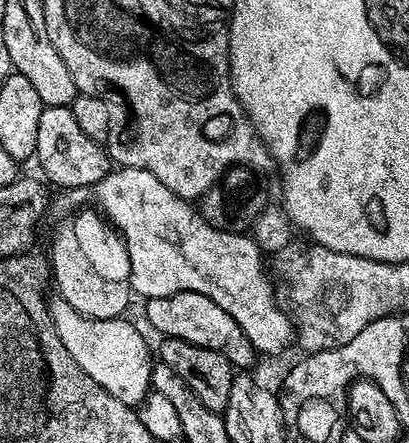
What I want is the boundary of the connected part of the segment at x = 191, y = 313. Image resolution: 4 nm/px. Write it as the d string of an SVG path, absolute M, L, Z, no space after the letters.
M184 291L171 297L155 297L144 300L145 319L158 331L158 336L170 339L182 339L191 345L199 345L203 349L223 352L230 363L237 369L249 369L255 358L251 341L247 341L247 333L235 325L235 317L219 309L211 297L203 297L203 293Z

